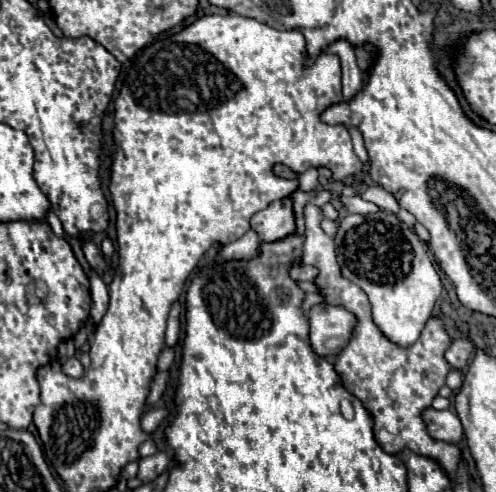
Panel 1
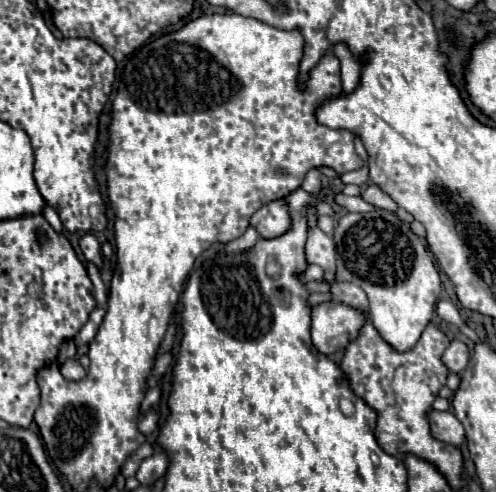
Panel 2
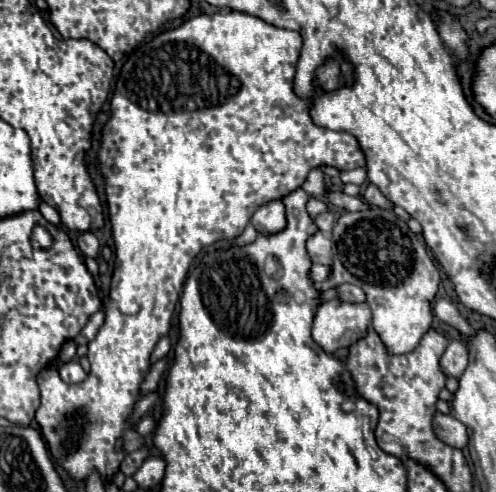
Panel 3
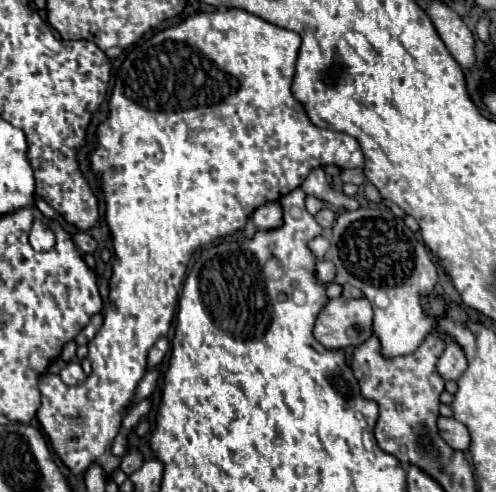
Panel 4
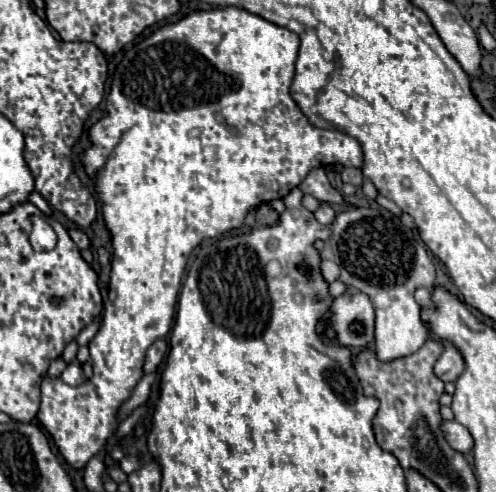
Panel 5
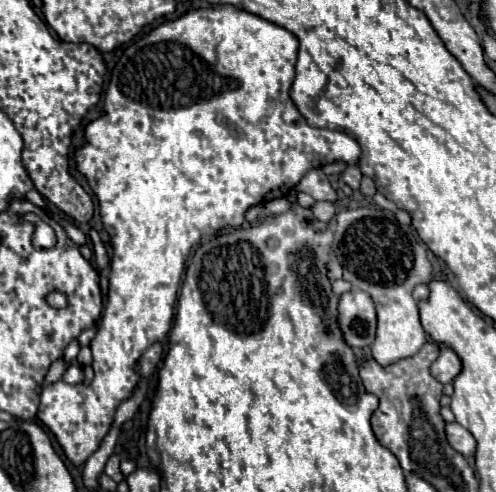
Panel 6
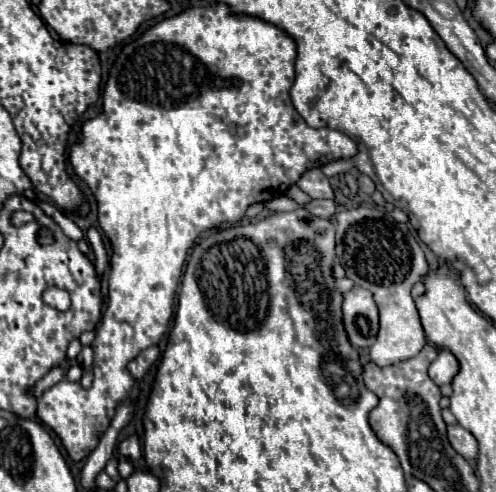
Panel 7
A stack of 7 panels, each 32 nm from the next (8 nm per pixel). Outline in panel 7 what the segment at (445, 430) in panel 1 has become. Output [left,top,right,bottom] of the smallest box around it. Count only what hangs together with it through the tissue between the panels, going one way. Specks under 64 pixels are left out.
[448,426,478,460]

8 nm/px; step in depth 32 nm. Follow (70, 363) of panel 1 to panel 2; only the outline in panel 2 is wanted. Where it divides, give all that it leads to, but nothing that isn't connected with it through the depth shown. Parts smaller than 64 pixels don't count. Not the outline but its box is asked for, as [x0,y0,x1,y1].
[60,360,86,382]

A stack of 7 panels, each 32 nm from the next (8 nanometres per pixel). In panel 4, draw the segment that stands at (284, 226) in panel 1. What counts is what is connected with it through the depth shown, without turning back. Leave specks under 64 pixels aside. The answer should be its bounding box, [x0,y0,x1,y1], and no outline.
[252,202,282,228]

